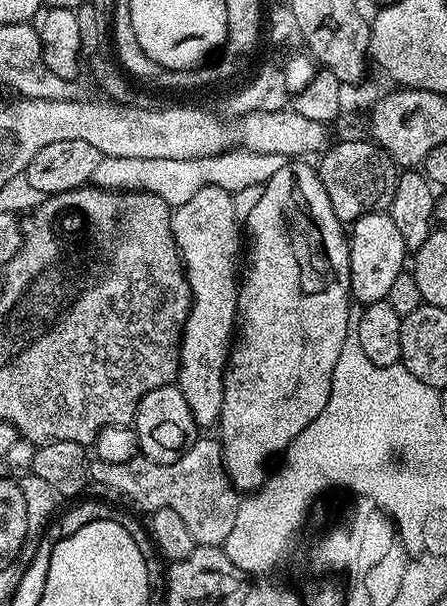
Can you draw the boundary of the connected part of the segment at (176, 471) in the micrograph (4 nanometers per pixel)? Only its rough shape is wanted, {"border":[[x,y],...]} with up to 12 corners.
{"border":[[216,436],[170,465],[94,460],[94,482],[224,546],[239,504]]}

